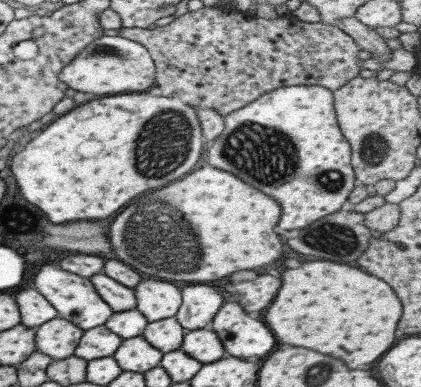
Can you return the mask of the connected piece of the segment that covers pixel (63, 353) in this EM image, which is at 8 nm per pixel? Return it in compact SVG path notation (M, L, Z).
M60 317L40 325L35 333L35 347L54 360L66 359L74 355L83 329Z

